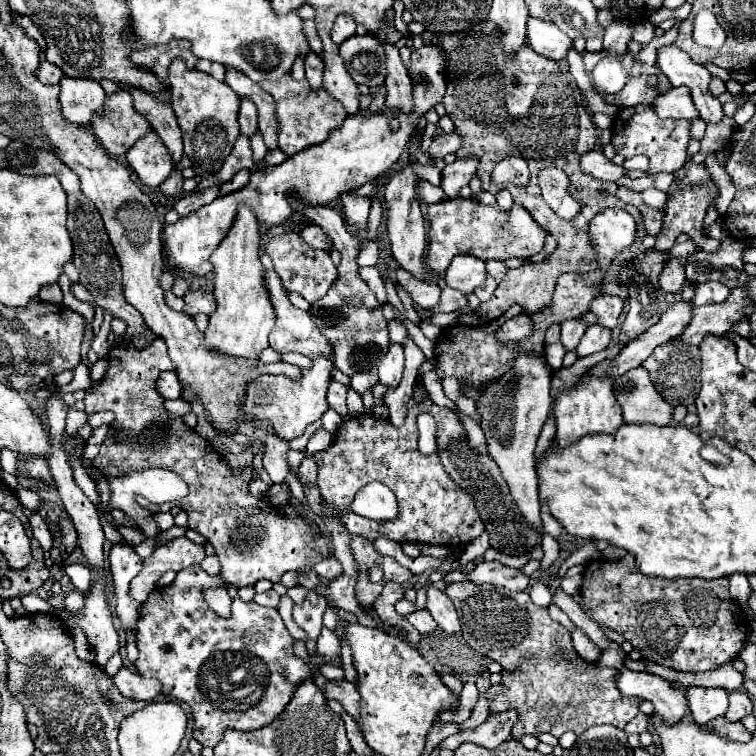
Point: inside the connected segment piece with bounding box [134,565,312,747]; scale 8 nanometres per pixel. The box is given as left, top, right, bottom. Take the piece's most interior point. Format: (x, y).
(239, 673)

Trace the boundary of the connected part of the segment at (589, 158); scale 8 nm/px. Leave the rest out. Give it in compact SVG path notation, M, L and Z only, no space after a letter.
M590 151L582 155L580 167L586 175L592 175L600 181L618 181L620 177L624 177L624 167L614 165L610 159L606 159L606 155L602 151Z

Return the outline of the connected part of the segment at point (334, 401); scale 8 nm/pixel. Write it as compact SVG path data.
M332 381L330 387L328 387L328 405L338 413L338 415L348 415L348 409L346 409L346 391L348 387L338 383L338 381Z

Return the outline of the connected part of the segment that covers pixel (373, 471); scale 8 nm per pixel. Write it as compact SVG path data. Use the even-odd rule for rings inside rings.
M424 399L422 403L414 403L410 401L408 405L408 415L402 427L394 427L390 425L388 417L376 417L370 413L362 413L356 417L348 417L336 431L334 441L328 449L314 453L314 459L318 463L318 487L322 497L326 499L326 503L330 503L334 509L338 509L338 513L342 513L342 521L346 525L346 529L350 533L362 533L362 537L370 537L370 539L378 539L378 537L386 537L390 541L396 543L404 543L404 541L412 541L412 543L430 543L430 545L446 545L446 547L462 547L470 541L474 541L482 531L484 531L484 521L474 505L474 499L452 481L452 477L446 473L446 469L440 463L440 453L444 449L448 449L454 441L466 441L466 429L464 423L460 421L460 417L448 409L448 407L438 407L434 405L430 399ZM420 413L430 413L436 419L436 443L438 443L438 451L432 455L422 455L418 449L418 425L416 425L416 417ZM370 481L380 481L384 485L388 485L396 499L398 499L398 517L392 521L376 521L376 519L368 519L362 515L356 515L350 505L354 501L354 495L362 489L362 485L368 485Z

